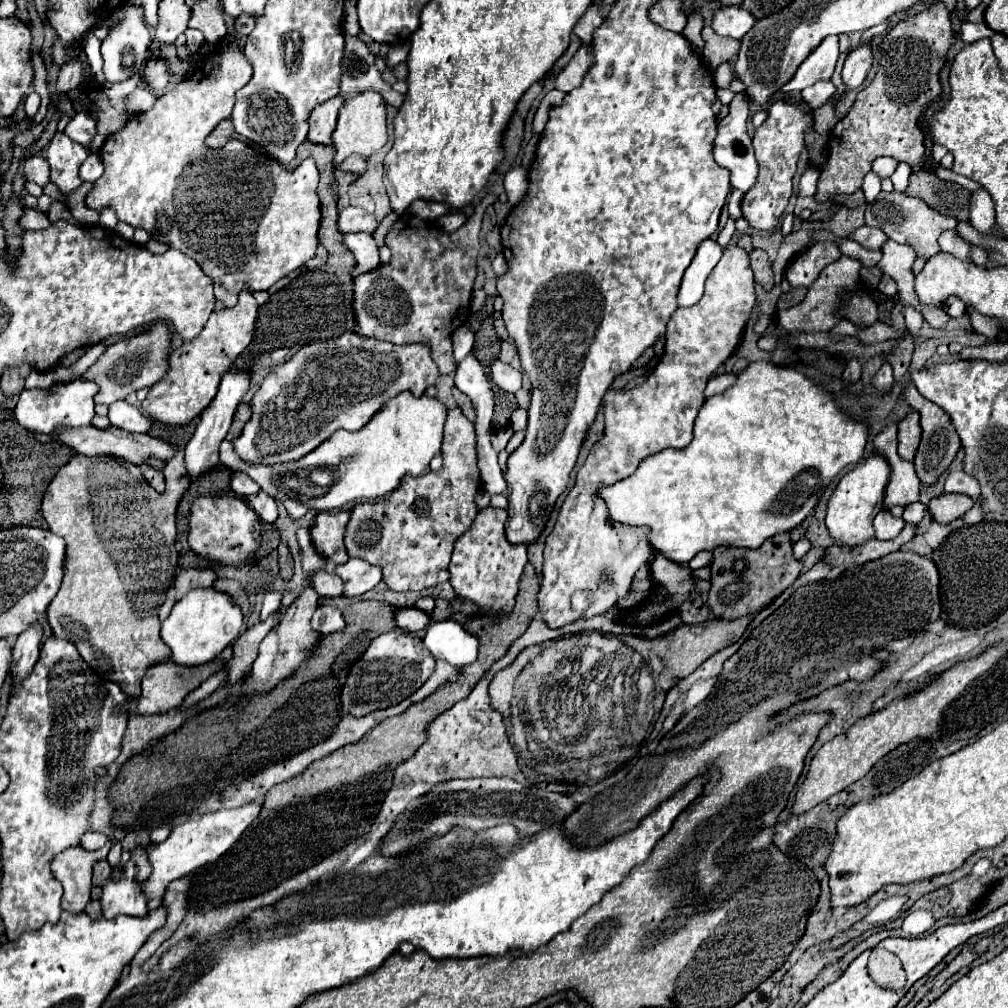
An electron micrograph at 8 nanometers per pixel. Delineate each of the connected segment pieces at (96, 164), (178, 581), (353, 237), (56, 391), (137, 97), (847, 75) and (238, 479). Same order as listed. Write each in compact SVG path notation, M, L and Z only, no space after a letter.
M89 154L89 158L81 164L79 176L83 182L97 182L103 174L103 162L99 158L99 154Z
M183 568L177 574L173 586L177 590L177 598L181 598L193 588L209 588L209 586L213 586L215 580L217 580L217 574L211 568Z
M369 232L343 234L343 244L349 248L349 252L357 260L355 274L371 272L379 266L379 246L375 244L375 240Z
M73 380L53 384L49 390L23 390L19 402L15 406L15 420L29 432L53 434L57 428L79 428L89 426L93 412L93 396L97 392L95 382L89 380Z
M137 88L133 94L127 98L127 112L145 112L155 104L155 94L149 88Z
M861 42L859 46L851 48L845 64L843 64L843 82L847 88L857 88L863 84L869 68L873 62L873 46L871 42Z
M235 472L233 478L231 478L231 488L237 492L237 494L257 494L261 488L257 482L253 482L249 476L241 474L241 472Z

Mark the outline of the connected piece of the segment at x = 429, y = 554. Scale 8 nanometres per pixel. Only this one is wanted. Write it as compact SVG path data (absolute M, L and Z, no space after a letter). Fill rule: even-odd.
M449 410L447 424L445 424L445 438L443 438L443 468L435 474L415 476L403 480L403 484L387 496L387 500L375 502L361 502L355 504L351 510L351 520L345 530L345 546L351 558L363 558L369 564L377 564L383 568L383 580L393 592L407 592L407 590L425 590L449 580L449 560L453 544L459 536L463 536L475 520L477 506L475 494L479 490L479 468L477 468L477 454L475 454L475 432L473 424L463 416L461 410Z

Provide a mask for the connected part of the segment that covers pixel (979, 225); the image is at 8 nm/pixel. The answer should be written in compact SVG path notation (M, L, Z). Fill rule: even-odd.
M981 186L979 190L971 192L969 200L969 222L975 230L987 234L995 226L995 204L991 194Z

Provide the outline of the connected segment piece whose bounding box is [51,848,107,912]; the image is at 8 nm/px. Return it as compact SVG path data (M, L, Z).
M67 848L53 862L51 870L55 878L63 884L63 910L67 912L83 912L89 904L91 892L91 866L95 860L105 858L107 848L97 852L87 852L81 848Z

